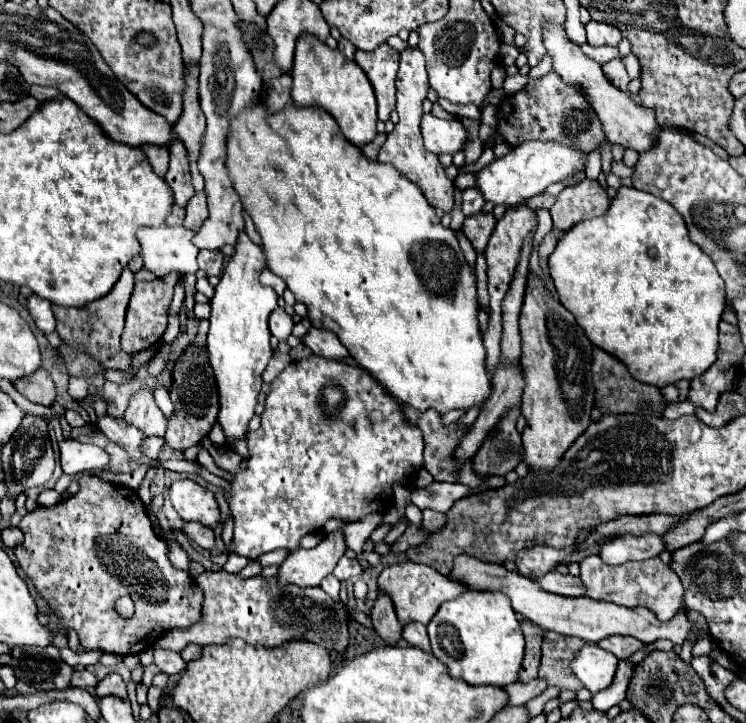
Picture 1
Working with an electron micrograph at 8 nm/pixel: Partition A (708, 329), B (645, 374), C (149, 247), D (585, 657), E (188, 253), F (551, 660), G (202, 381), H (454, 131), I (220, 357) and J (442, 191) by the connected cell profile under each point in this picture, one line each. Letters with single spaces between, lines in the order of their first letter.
A B
C E
D
F
G
H
I
J

